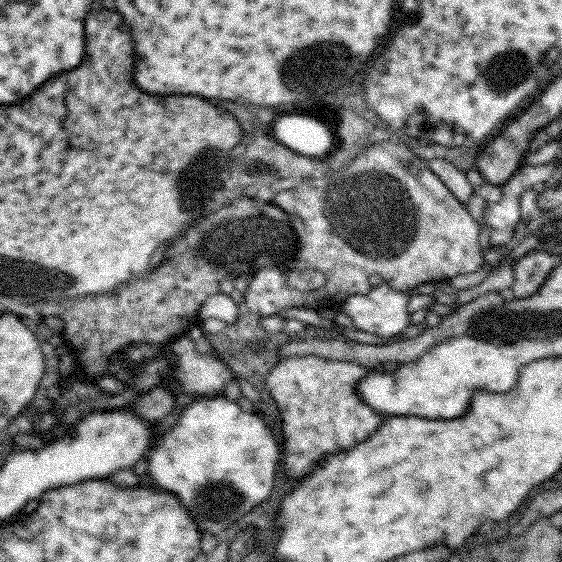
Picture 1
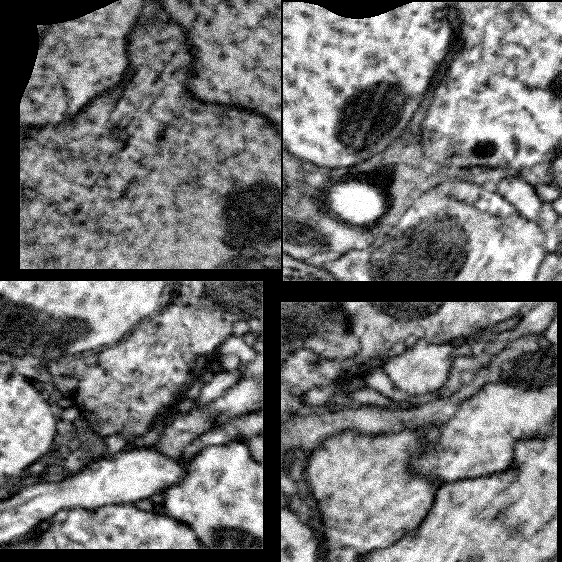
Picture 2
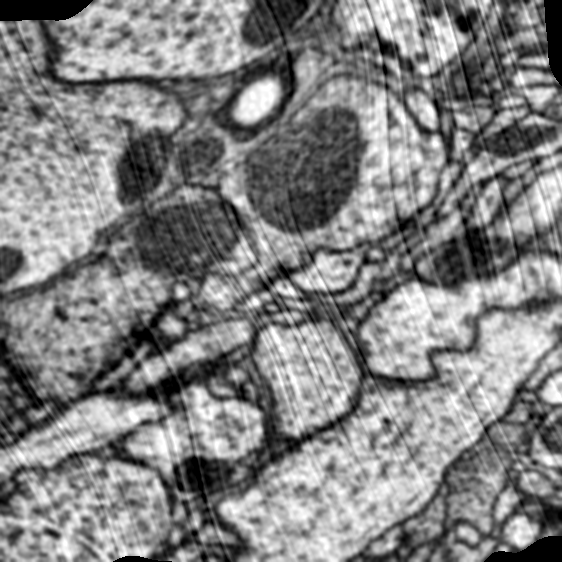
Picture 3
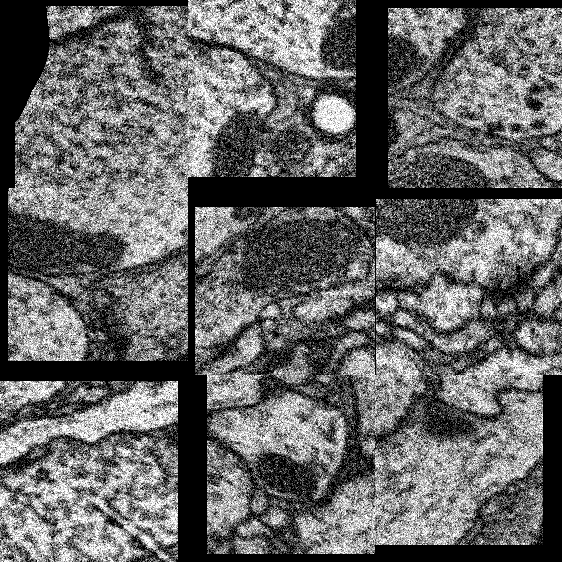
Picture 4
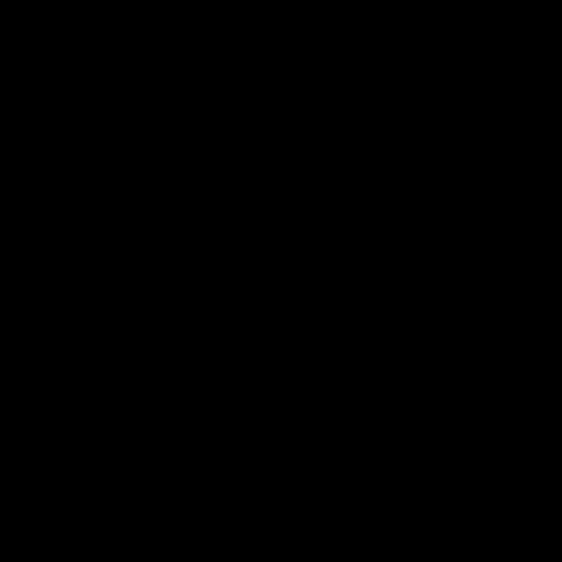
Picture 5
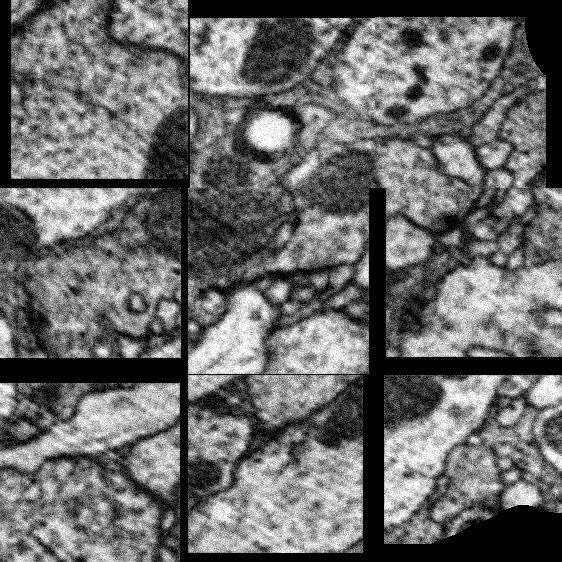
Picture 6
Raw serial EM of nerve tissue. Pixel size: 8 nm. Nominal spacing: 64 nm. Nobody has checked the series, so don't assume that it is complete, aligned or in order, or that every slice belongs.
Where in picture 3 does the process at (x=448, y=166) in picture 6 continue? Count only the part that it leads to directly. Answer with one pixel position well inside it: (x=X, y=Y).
(x=427, y=113)

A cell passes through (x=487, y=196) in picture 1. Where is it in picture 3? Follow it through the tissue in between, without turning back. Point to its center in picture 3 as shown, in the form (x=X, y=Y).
(x=474, y=118)

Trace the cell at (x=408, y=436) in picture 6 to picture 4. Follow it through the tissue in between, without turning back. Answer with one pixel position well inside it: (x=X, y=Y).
(x=417, y=498)

